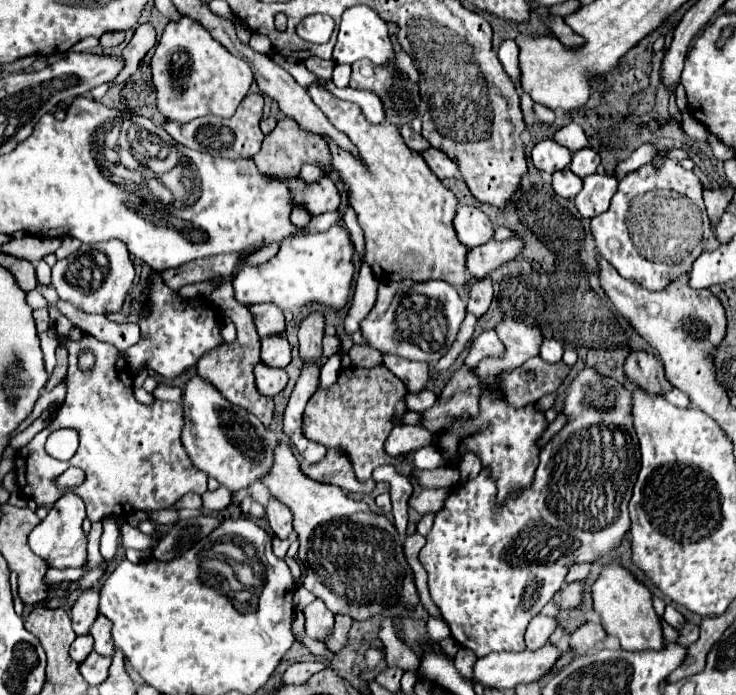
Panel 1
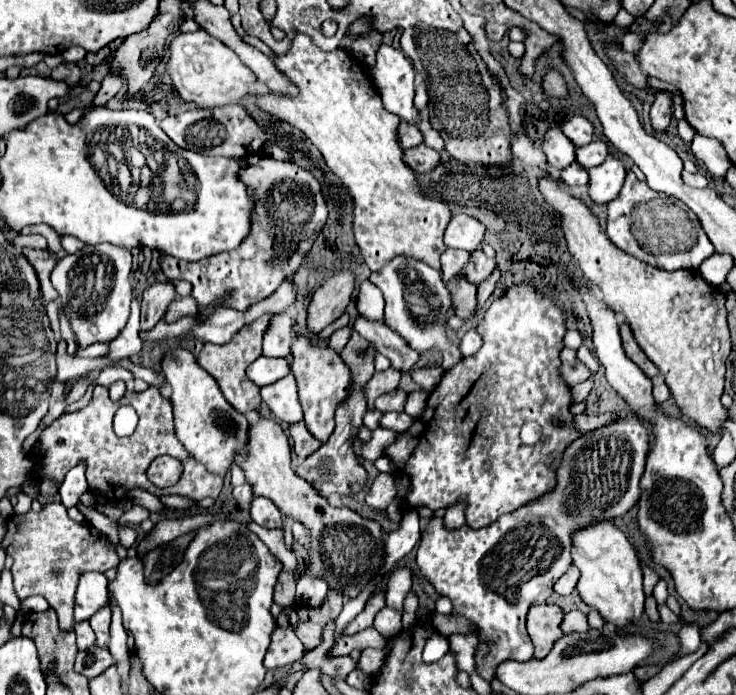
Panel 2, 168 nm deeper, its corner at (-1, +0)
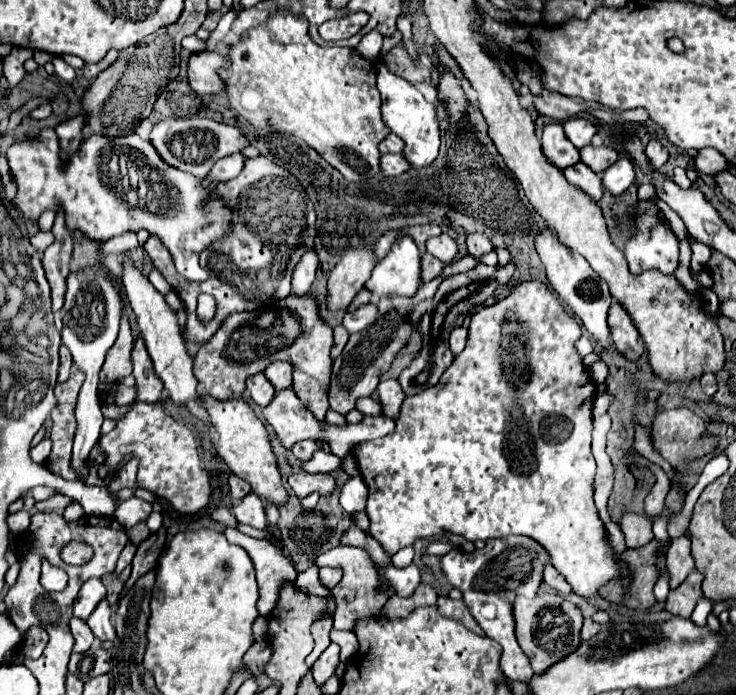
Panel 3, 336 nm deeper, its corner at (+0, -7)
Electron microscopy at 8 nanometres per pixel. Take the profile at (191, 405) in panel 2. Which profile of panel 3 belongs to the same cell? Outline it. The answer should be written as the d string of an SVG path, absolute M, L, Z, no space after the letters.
M125 255L125 263L123 263L123 275L121 275L125 293L129 297L129 305L133 307L133 313L137 317L137 325L139 325L139 333L145 341L147 353L155 365L155 373L157 377L163 381L165 389L169 391L171 399L175 403L185 405L189 399L199 401L199 391L197 391L197 379L193 375L193 361L187 355L183 337L181 337L181 329L175 317L175 311L167 305L165 297L149 283L147 275L143 275L139 271L139 267L133 265L133 261L129 259L129 255Z

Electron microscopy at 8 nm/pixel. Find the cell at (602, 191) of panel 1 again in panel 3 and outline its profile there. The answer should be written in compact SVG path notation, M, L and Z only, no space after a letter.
M619 157L617 163L613 163L609 169L603 173L603 185L609 193L621 195L627 191L635 181L635 165L629 157Z

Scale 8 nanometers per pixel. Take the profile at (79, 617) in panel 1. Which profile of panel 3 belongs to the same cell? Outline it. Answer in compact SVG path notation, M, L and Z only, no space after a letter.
M89 579L81 585L79 597L75 599L75 607L73 607L73 615L79 619L89 619L89 615L93 613L93 609L97 607L97 603L105 597L105 587L101 583L101 579Z

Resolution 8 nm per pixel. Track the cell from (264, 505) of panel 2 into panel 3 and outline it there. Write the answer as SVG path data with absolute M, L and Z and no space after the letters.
M249 493L241 501L233 503L231 513L243 525L251 525L255 529L265 529L265 509L263 509L263 501L255 493Z

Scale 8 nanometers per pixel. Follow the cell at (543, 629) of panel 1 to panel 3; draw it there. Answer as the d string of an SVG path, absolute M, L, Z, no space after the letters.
M541 591L533 599L519 595L513 603L513 619L515 619L517 643L529 657L531 667L537 675L545 673L553 663L563 661L583 641L581 639L581 627L583 627L581 609L555 591Z

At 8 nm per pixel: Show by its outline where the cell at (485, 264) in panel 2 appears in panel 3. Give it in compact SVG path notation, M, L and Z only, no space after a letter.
M469 233L467 249L471 251L471 255L485 255L487 251L493 251L493 245L485 233Z

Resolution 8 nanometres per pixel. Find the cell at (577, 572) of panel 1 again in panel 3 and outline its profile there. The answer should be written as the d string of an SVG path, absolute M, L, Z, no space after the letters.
M547 565L543 571L545 571L545 573L543 573L543 579L545 579L545 583L547 583L551 589L555 589L555 591L561 593L561 595L569 595L569 593L571 593L569 583L565 581L565 577L563 577L553 565Z

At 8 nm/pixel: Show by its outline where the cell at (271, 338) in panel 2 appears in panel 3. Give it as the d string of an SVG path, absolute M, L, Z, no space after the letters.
M273 363L273 367L265 369L265 377L273 383L275 391L291 387L291 365L289 363Z

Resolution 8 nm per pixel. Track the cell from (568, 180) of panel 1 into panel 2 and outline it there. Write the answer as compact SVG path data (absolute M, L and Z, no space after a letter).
M574 162L560 172L560 180L564 180L568 186L586 186L588 184L588 172L578 162Z

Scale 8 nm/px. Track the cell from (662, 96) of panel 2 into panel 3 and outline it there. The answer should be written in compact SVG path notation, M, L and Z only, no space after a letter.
M649 141L649 145L645 147L645 155L647 155L647 159L649 159L649 163L655 167L655 169L659 169L659 167L663 167L665 165L665 161L667 161L667 149L659 143L659 141Z

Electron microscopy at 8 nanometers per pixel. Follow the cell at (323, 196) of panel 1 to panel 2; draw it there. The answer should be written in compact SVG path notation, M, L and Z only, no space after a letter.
M262 158L258 164L242 168L242 182L250 186L256 204L250 236L238 248L198 262L184 262L170 256L162 256L160 260L160 270L166 278L188 280L194 286L192 296L198 300L200 310L226 290L234 290L234 296L226 306L236 310L246 310L250 304L270 296L286 276L298 270L328 218L328 206L320 182L296 164Z

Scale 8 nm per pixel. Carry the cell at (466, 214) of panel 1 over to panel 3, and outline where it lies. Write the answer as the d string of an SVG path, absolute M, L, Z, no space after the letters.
M439 235L439 237L431 237L427 243L427 253L431 253L435 259L449 263L455 259L457 255L457 243L449 237L449 235Z

